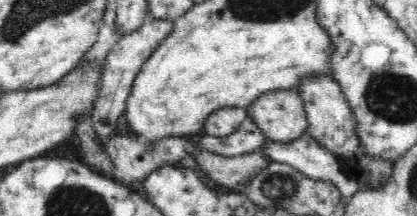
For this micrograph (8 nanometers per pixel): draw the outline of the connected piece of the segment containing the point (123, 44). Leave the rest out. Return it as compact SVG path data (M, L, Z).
M170 20L146 21L138 30L123 36L109 50L103 62L99 91L90 114L97 137L104 146L108 142L108 138L116 133L118 118L124 114L127 98L136 75L140 72L144 62L150 58L152 51L171 33L173 26L174 22Z

